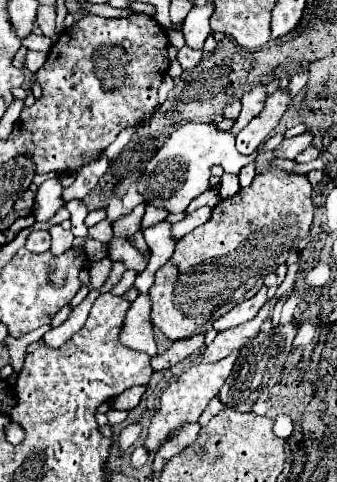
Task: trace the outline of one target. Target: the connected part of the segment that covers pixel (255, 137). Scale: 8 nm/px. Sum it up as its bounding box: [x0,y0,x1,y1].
[236,87,290,155]

